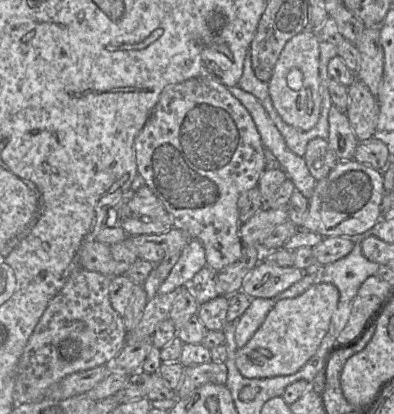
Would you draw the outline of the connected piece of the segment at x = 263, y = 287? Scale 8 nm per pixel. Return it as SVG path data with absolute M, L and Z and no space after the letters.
M263 261L247 276L241 290L250 298L273 298L304 277L294 266L272 266Z

